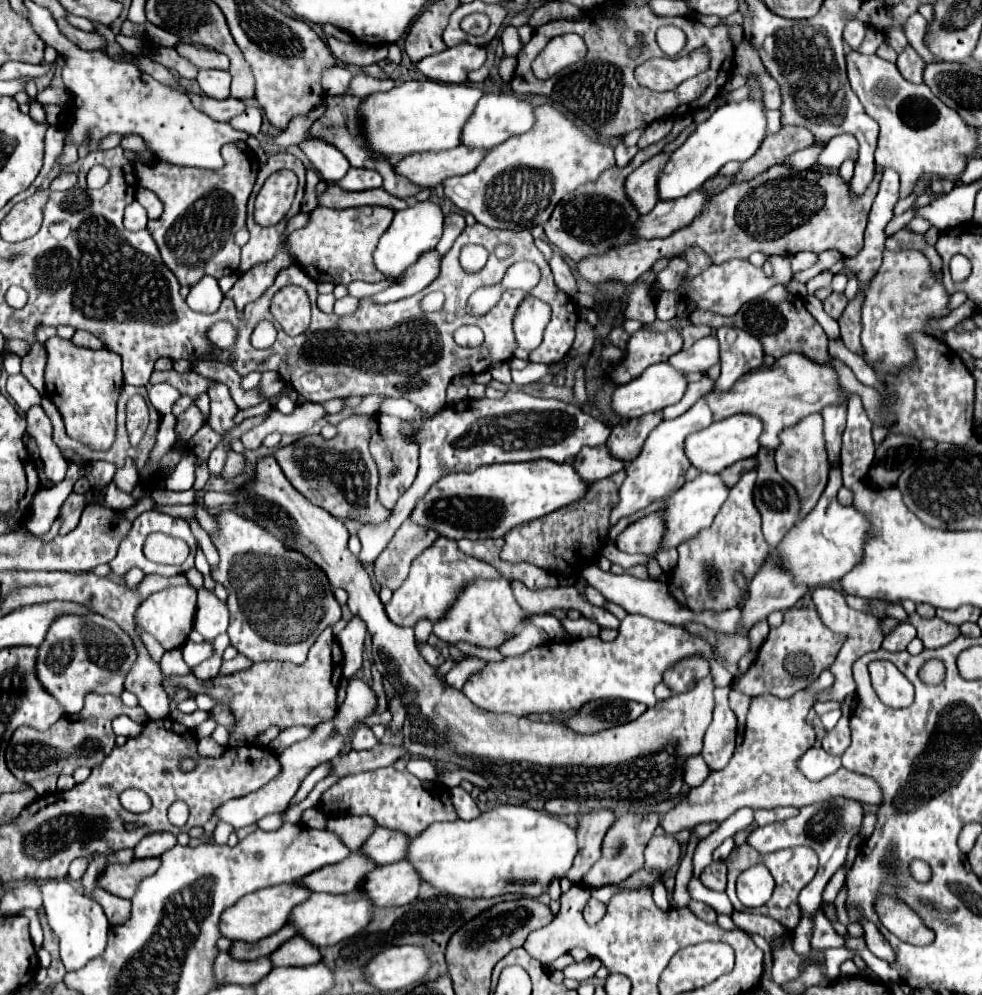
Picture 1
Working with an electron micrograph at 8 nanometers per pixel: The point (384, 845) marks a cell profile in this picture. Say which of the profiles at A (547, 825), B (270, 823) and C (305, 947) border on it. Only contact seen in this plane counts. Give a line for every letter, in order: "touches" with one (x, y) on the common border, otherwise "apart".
A: touches (407, 848)
B: apart
C: apart

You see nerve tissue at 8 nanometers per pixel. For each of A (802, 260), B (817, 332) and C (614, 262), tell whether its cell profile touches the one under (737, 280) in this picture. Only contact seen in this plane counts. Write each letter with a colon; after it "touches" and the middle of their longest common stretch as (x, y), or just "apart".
A: touches (790, 265)
B: touches (741, 306)
C: touches (729, 260)

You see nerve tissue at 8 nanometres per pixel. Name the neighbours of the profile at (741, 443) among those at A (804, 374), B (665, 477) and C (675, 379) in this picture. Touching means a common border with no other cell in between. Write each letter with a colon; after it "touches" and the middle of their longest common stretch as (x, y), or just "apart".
A: touches (750, 414)
B: touches (690, 434)
C: apart

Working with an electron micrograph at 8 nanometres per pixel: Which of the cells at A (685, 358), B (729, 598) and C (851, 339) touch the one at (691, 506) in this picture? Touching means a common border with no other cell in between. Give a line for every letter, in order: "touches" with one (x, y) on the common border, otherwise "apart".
A: apart
B: touches (712, 521)
C: apart

